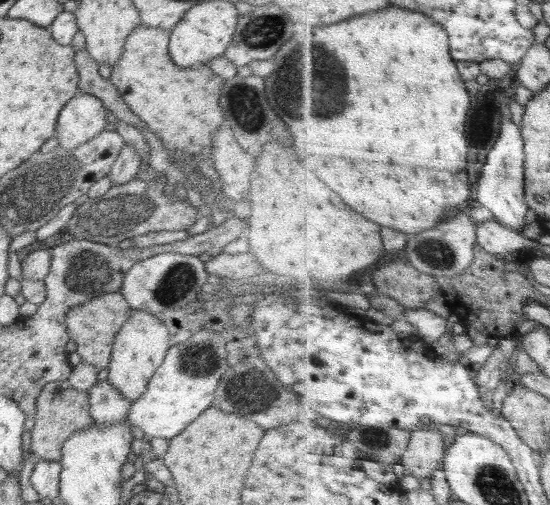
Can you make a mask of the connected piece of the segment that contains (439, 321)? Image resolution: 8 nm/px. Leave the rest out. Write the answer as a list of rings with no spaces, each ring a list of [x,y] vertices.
[[[410,308],[403,317],[418,329],[419,338],[428,344],[438,342],[444,333],[451,332],[452,323],[448,321],[448,318],[441,317],[428,309]]]

